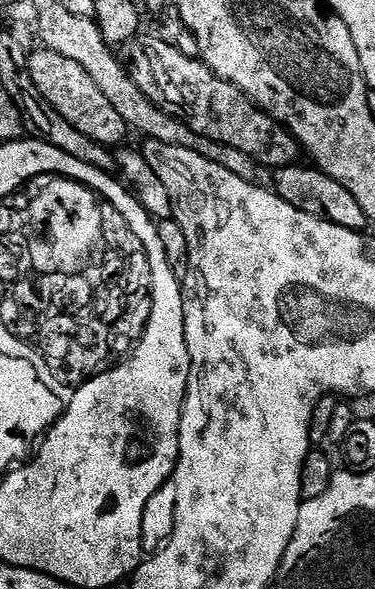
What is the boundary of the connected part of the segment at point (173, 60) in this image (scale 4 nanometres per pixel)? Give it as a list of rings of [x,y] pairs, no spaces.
[[[136,36],[130,46],[135,62],[129,65],[129,72],[146,97],[186,121],[190,129],[197,131],[197,135],[237,147],[237,151],[245,151],[245,155],[264,167],[282,167],[298,158],[295,156],[301,153],[300,146],[287,126],[279,124],[274,117],[250,101],[241,89],[218,77],[202,60],[182,53],[177,46],[159,37],[143,36]]]

